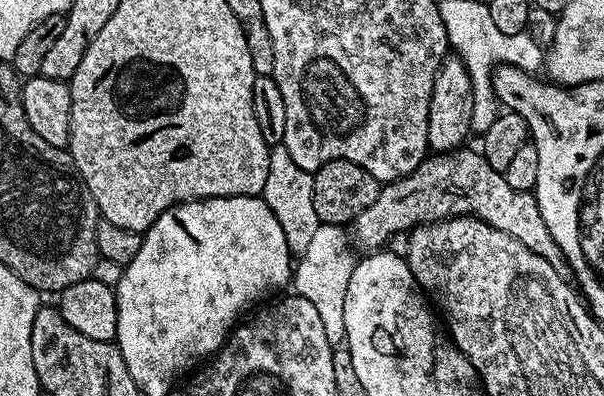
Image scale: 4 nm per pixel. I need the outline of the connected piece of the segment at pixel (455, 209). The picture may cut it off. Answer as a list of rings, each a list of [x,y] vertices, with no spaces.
[[[468,147],[429,155],[419,167],[410,171],[410,175],[387,182],[378,199],[374,199],[374,203],[370,203],[370,207],[351,222],[350,233],[355,244],[357,241],[362,248],[368,249],[364,251],[376,251],[387,246],[388,240],[399,232],[408,233],[417,225],[446,221],[450,217],[476,217],[510,235],[510,239],[518,239],[518,243],[522,243],[522,247],[530,247],[534,255],[542,255],[558,275],[569,276],[568,261],[558,243],[554,243],[554,235],[550,235],[550,227],[546,227],[542,211],[538,211],[535,192],[514,191],[514,187],[506,183],[503,173],[494,171],[494,167],[486,163],[483,152],[476,150],[475,153]]]

